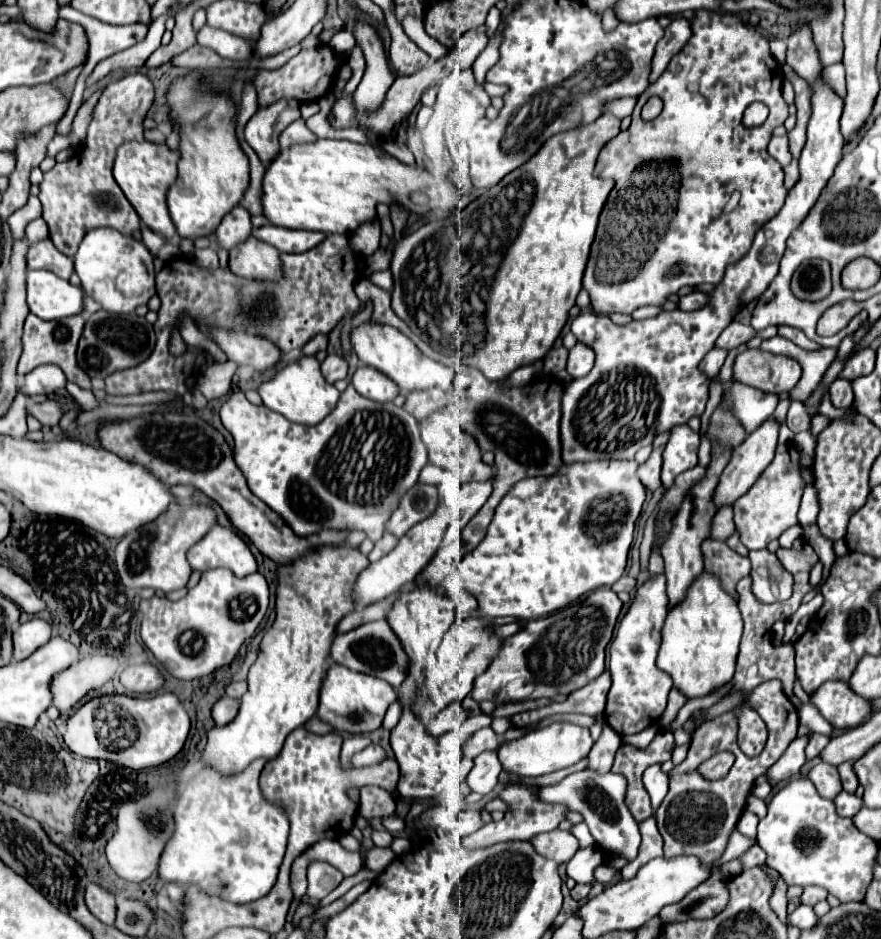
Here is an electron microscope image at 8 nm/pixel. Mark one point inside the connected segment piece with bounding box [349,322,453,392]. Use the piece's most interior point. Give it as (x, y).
(383, 347)

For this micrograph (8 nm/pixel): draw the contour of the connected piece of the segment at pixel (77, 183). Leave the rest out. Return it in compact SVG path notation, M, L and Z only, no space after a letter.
M139 70L111 82L95 106L83 152L73 154L67 162L57 162L49 172L45 172L39 200L43 204L43 218L49 224L49 236L59 252L73 258L85 232L93 228L111 226L121 234L131 234L141 228L141 220L111 176L111 168L115 152L123 142L143 140L143 120L153 104L153 98L155 90L151 80Z

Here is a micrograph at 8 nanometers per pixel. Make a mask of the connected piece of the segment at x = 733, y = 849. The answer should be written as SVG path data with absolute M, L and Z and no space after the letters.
M735 828L735 830L731 832L731 836L729 836L729 844L727 844L727 850L723 852L723 856L721 856L721 860L719 860L719 866L725 864L727 860L733 860L733 858L743 856L743 854L753 846L753 844L755 844L753 838L743 836L743 834Z

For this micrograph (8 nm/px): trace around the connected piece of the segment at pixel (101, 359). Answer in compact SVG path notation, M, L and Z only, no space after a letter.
M99 310L87 318L87 324L77 348L77 362L91 378L95 376L105 378L115 370L133 368L141 364L153 352L153 346L155 346L155 332L145 318L137 316L135 312L115 314L115 312Z

